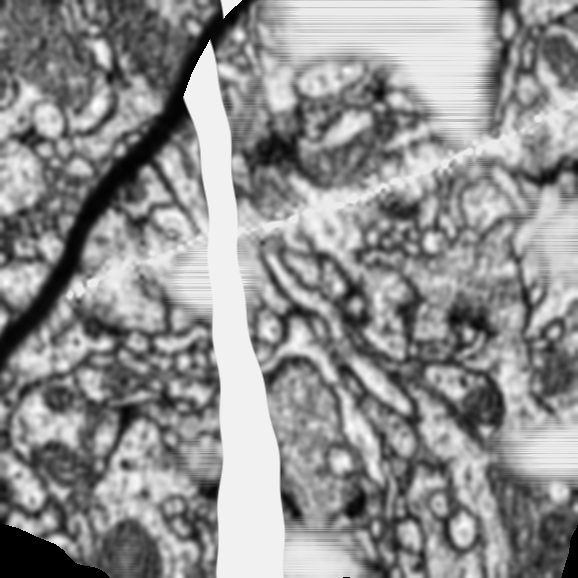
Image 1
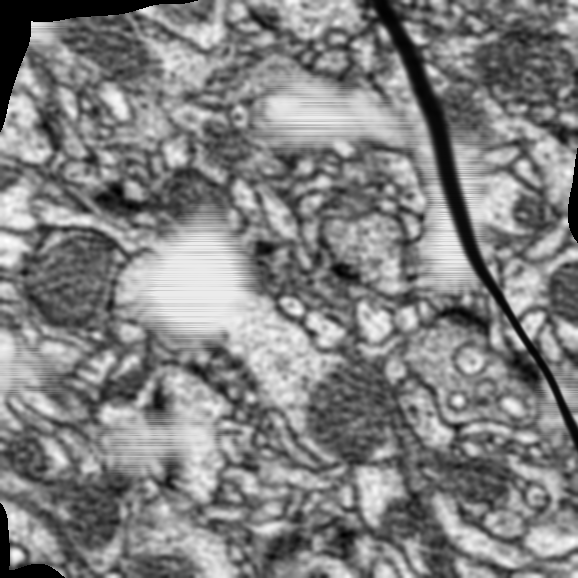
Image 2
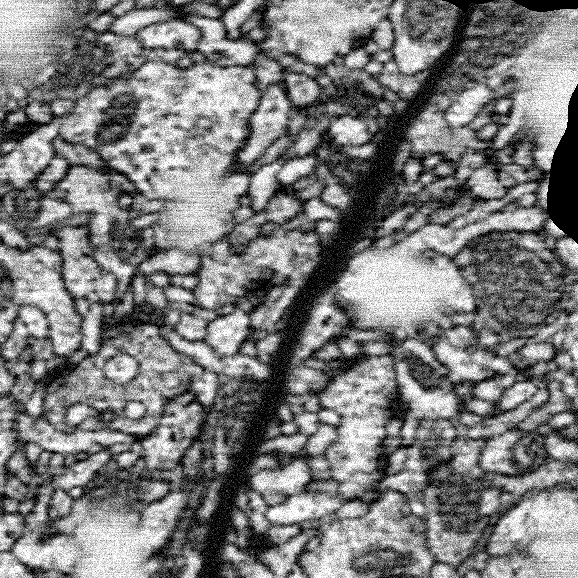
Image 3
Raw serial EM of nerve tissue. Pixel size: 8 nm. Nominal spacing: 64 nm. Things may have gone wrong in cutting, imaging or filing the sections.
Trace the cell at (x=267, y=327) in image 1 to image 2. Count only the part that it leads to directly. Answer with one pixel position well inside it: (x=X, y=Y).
(x=373, y=326)

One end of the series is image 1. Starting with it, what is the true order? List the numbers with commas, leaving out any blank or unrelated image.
1, 3, 2

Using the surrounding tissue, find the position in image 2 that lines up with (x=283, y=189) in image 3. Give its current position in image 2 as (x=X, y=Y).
(x=351, y=164)

